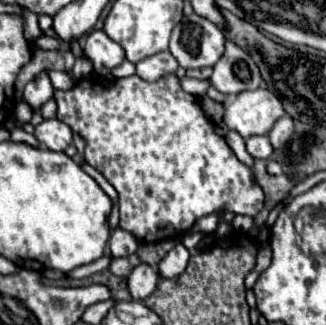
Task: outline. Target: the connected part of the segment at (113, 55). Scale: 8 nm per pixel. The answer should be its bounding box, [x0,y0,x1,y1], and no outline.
[83,31,125,75]

